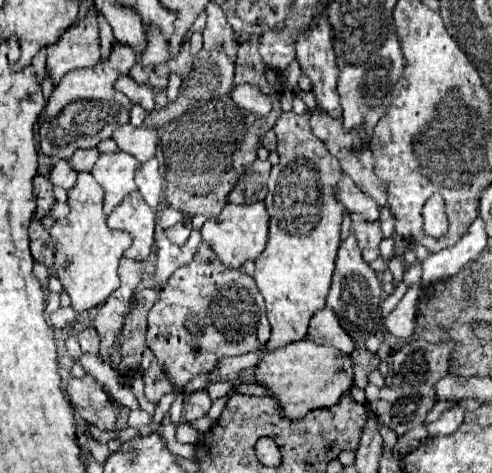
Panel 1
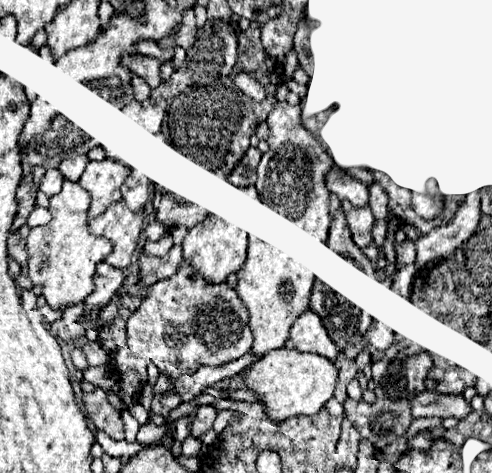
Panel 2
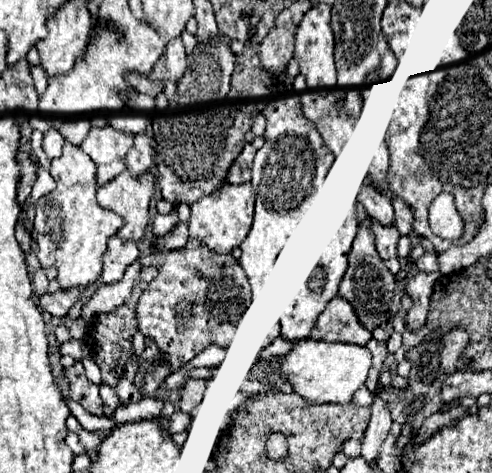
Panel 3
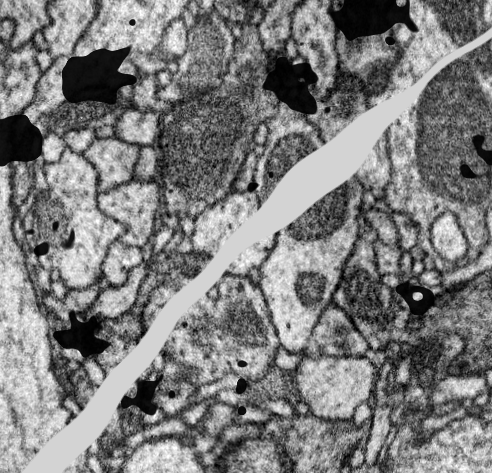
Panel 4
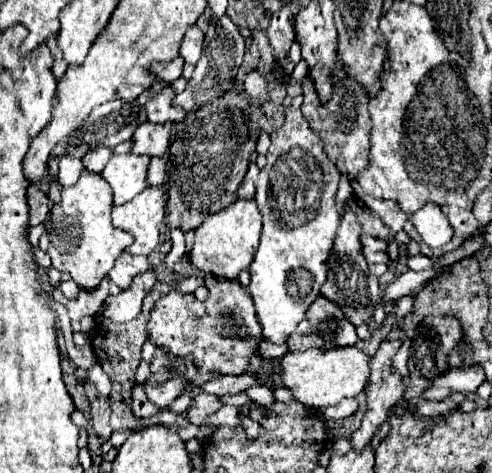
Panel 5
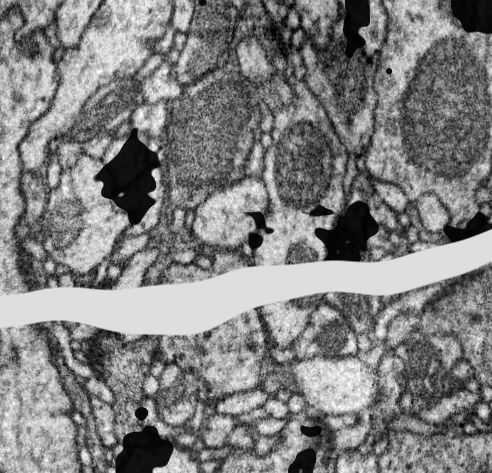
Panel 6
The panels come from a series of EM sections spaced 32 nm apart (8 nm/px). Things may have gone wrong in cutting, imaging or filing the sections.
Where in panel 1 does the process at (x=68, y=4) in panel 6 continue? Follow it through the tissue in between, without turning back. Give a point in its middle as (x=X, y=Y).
(x=79, y=48)

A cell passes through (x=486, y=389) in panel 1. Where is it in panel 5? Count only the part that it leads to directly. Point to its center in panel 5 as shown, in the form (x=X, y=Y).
(x=455, y=379)

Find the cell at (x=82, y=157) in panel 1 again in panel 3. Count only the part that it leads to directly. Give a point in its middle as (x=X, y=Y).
(x=76, y=132)

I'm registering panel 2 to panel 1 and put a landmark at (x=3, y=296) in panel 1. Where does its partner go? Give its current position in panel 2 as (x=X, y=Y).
(x=0, y=306)

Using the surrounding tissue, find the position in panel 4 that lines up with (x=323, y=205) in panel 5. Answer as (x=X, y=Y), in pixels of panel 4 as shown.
(x=346, y=216)

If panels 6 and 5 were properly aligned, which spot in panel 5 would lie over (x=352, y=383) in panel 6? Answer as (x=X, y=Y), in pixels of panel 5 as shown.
(x=348, y=371)

